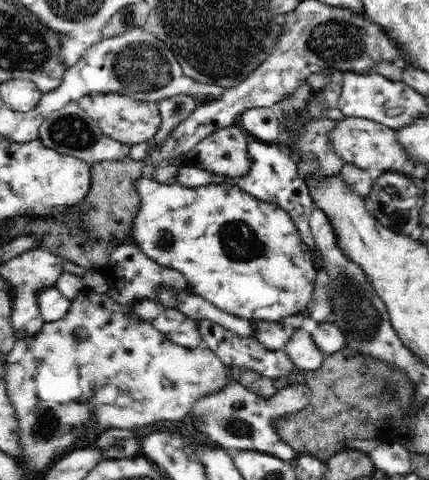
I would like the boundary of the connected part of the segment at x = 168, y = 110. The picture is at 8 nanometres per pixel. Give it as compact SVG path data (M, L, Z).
M175 95L157 103L163 117L163 124L154 139L156 146L161 146L171 134L171 130L175 130L182 120L187 120L198 106L195 99L189 95Z

